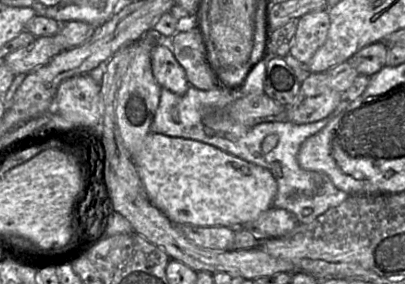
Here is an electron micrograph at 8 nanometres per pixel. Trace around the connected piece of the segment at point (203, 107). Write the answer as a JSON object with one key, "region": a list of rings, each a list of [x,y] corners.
{"region":[[[190,85],[184,95],[162,89],[150,132],[198,140],[268,169],[277,182],[273,207],[291,212],[299,224],[314,221],[348,198],[349,194],[336,188],[326,174],[302,169],[298,164],[297,155],[301,145],[327,126],[350,102],[343,99],[331,114],[313,123],[295,124],[289,120],[280,120],[245,126],[229,115],[229,106],[237,99],[237,93],[216,87],[212,90],[201,90]]]}

